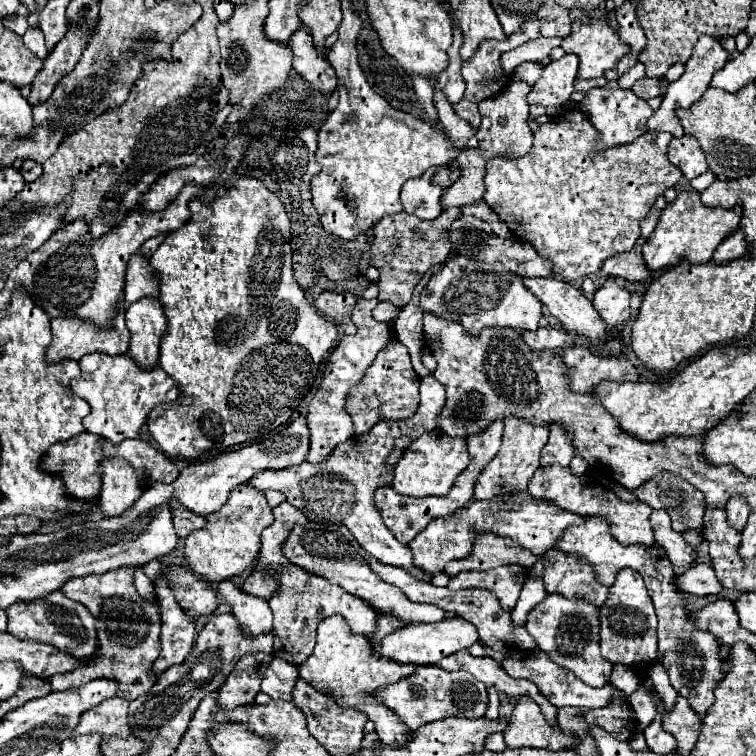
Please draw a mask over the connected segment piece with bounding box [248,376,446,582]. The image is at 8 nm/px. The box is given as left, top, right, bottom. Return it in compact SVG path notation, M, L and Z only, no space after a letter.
M426 376L422 378L420 386L420 408L414 416L406 420L386 420L376 424L368 434L352 436L350 440L338 444L334 452L328 456L326 464L310 464L304 462L300 466L282 468L282 470L268 470L260 472L260 476L252 476L248 486L264 492L264 490L278 490L286 496L286 500L298 508L310 522L330 522L330 524L344 524L356 542L370 552L374 558L378 558L384 564L392 564L398 568L404 568L408 574L416 576L418 580L432 580L432 576L420 572L416 564L412 562L412 552L406 544L400 544L392 532L384 526L380 512L374 504L374 492L380 486L392 486L392 468L388 468L386 458L390 456L392 448L396 446L396 440L400 436L408 436L410 440L420 438L424 432L434 432L440 428L438 416L444 408L446 392L442 384Z

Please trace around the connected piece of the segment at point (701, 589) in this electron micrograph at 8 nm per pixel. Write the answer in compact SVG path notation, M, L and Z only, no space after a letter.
M698 564L698 566L688 568L682 576L676 576L674 584L682 592L696 594L696 596L708 596L708 594L720 594L722 592L722 584L716 578L714 568L708 564Z

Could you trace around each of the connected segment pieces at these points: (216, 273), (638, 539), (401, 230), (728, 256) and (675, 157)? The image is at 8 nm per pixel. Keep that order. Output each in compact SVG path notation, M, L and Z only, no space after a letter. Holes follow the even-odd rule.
M240 178L232 188L222 188L214 202L210 206L202 204L200 200L190 202L192 218L176 232L168 234L166 240L158 246L158 250L150 258L150 268L158 274L160 280L160 302L164 306L164 314L168 320L168 332L164 334L164 342L160 344L160 360L158 366L170 374L178 388L180 396L178 400L152 408L148 416L148 428L152 438L158 442L158 446L170 454L170 456L182 456L188 460L198 460L202 454L210 452L224 452L230 446L244 444L244 442L262 442L276 434L282 426L288 424L292 418L292 412L298 408L298 404L304 400L304 396L310 392L316 374L318 364L324 358L324 354L334 346L334 340L338 336L338 330L332 322L326 322L316 308L306 300L302 288L296 284L292 276L292 248L290 248L290 220L286 216L284 204L256 178Z
M558 464L554 466L540 466L538 472L532 476L532 480L528 482L528 492L532 496L536 496L538 500L546 500L546 502L554 502L558 504L560 508L568 510L568 512L574 512L574 514L580 514L580 516L604 516L612 522L612 536L624 544L624 546L630 546L630 544L656 544L654 542L654 534L652 534L652 528L650 528L650 512L652 508L648 508L648 504L644 502L624 502L620 500L612 490L600 486L592 476L584 474L584 476L576 476L572 474L570 468L562 468Z
M446 208L436 220L424 222L406 212L398 212L394 216L384 216L372 226L374 238L370 248L370 264L380 268L380 302L392 302L398 308L404 308L410 302L412 290L418 284L418 280L426 274L426 270L444 262L450 254L452 244L450 240L444 240L444 232L460 216L460 208ZM394 247L397 247L396 252L393 252Z
M736 230L732 236L728 236L714 252L714 262L724 264L730 262L732 258L742 258L748 252L748 240L742 230Z
M684 134L682 138L672 138L668 144L668 158L670 162L682 170L682 174L692 180L698 174L708 170L704 152L700 150L700 146L696 144L696 140L692 140L692 136Z

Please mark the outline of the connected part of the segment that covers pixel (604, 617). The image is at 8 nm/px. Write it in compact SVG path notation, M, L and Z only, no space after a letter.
M624 568L618 576L614 586L610 588L610 594L600 610L600 648L602 648L602 656L612 662L612 664L624 664L624 666L632 666L632 664L648 664L648 660L656 660L656 652L658 652L658 642L656 642L656 614L654 614L654 606L650 600L650 594L644 586L642 576L636 570Z

